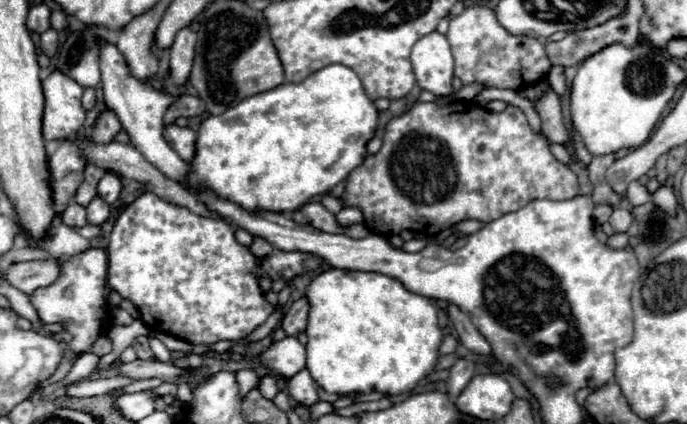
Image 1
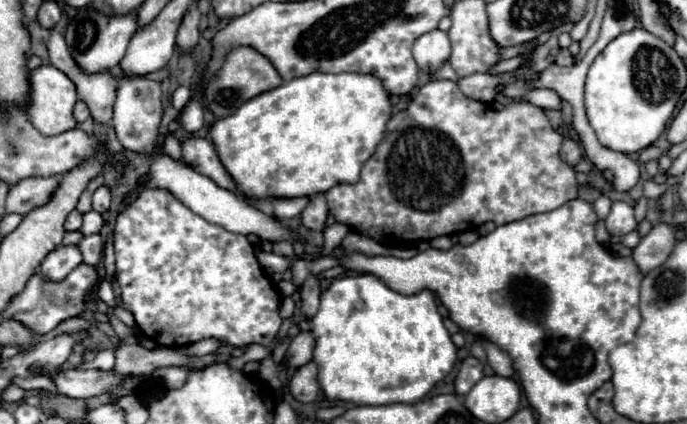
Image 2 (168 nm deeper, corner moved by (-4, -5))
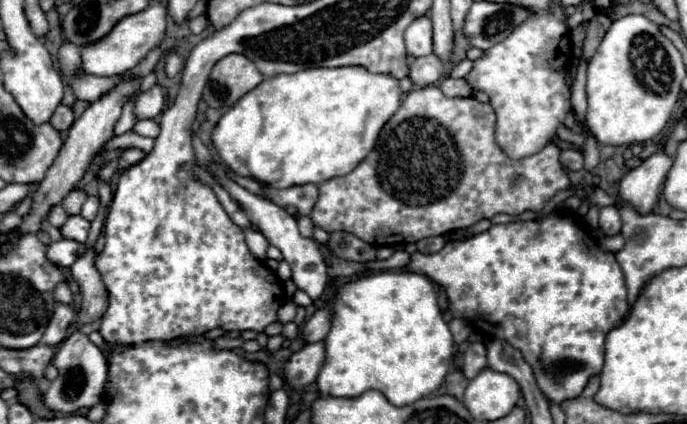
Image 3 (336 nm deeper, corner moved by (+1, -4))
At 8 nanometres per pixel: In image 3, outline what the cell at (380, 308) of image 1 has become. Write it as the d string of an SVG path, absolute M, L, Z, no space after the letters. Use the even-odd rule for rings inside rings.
M406 270L364 276L336 290L332 328L324 344L326 362L316 380L320 394L352 398L374 388L380 390L394 406L406 406L436 392L444 382L454 356L454 340L442 318L432 282L424 274Z

